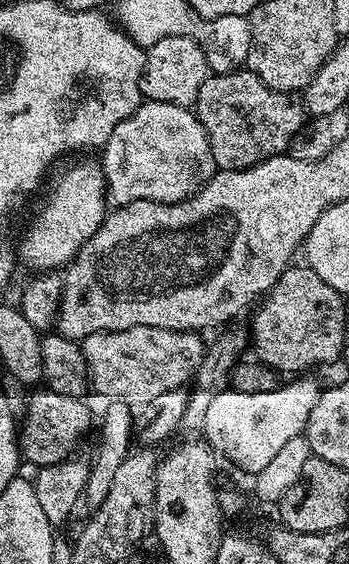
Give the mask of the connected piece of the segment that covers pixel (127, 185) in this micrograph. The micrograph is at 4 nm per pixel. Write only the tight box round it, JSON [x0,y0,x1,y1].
[100,101,215,206]

